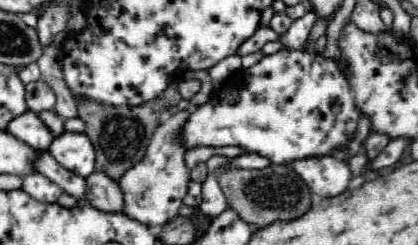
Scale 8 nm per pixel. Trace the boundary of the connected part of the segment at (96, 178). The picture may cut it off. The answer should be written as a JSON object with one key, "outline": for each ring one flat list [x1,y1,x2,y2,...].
{"outline":[[95,170,85,178,85,183,88,187,87,199,91,201,91,206,111,214,124,214,125,195,120,190,117,180,113,180,105,172]]}

